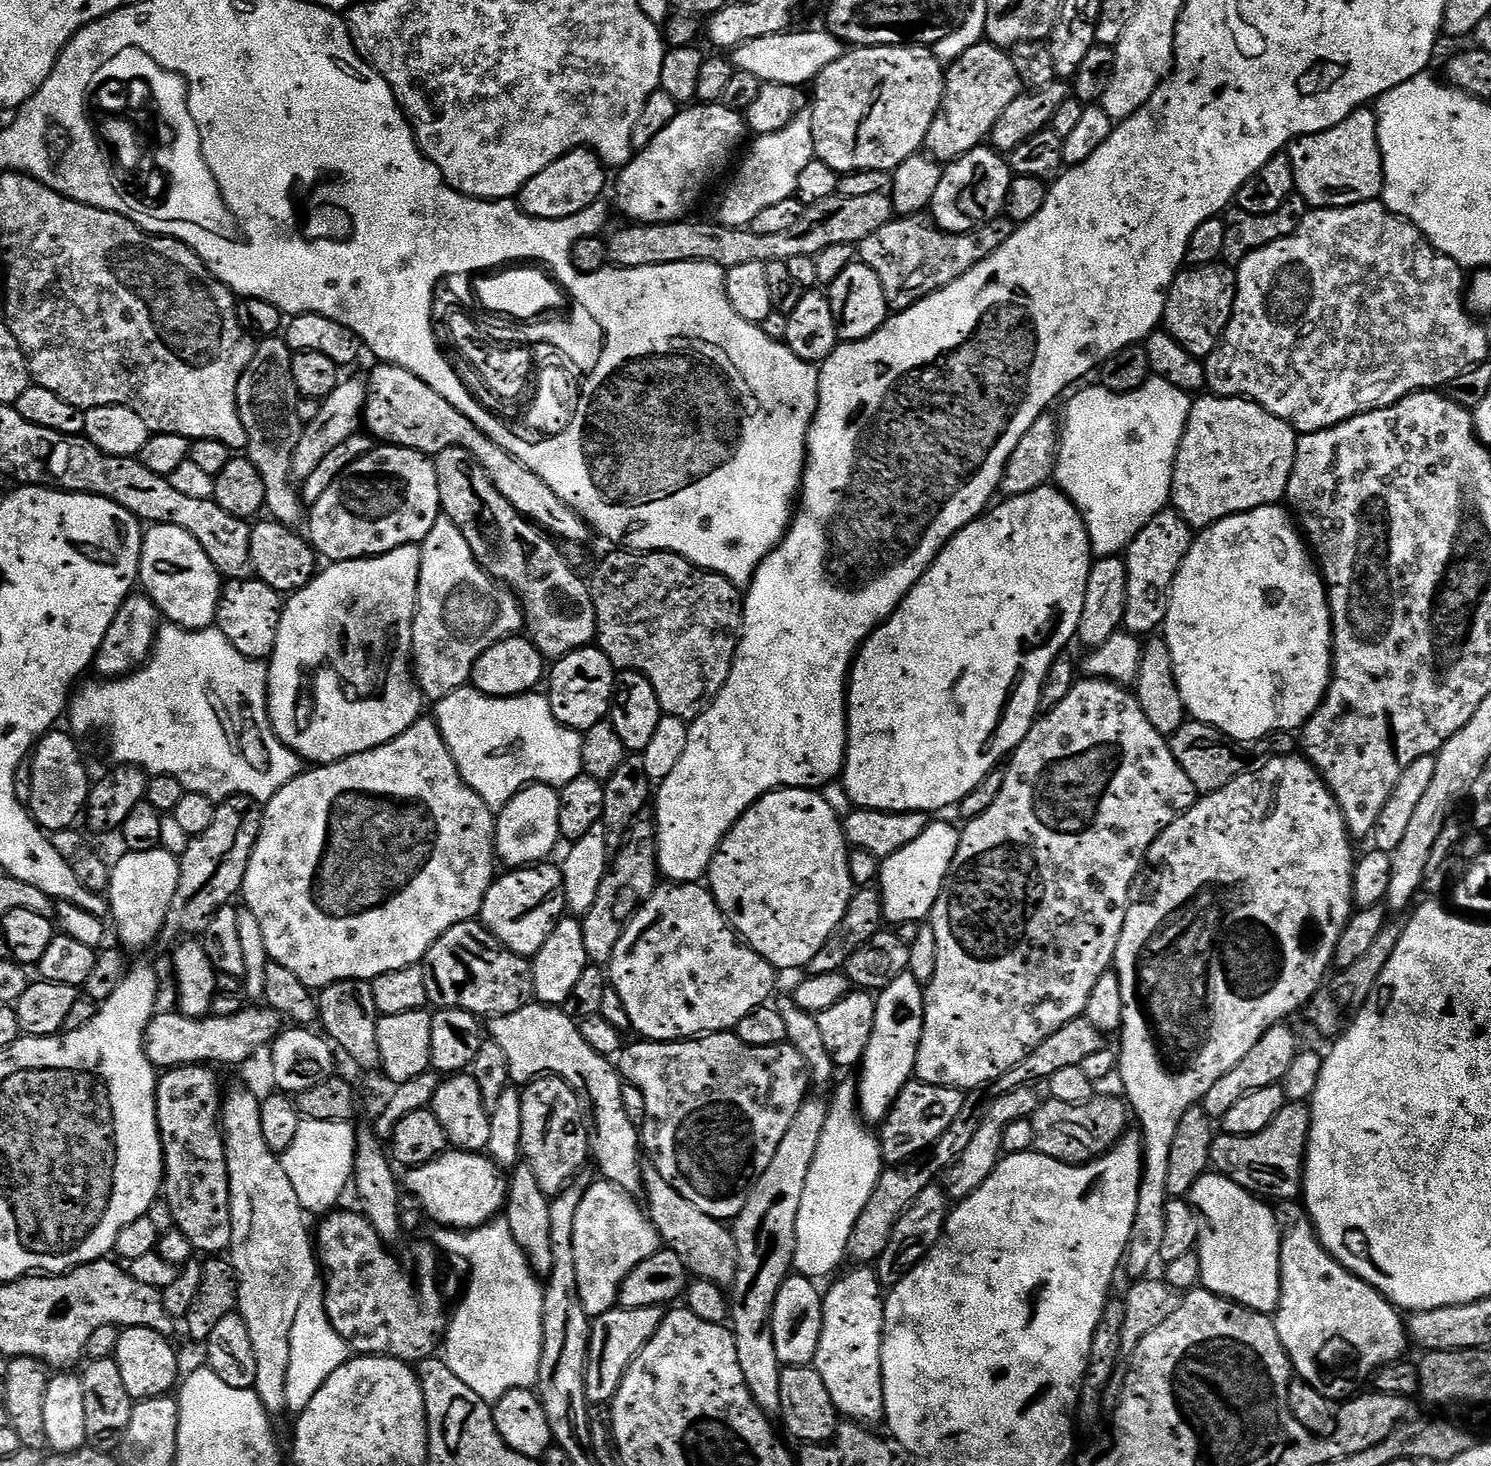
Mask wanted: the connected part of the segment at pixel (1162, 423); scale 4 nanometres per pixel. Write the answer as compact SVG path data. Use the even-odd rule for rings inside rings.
M1150 378L1133 392L1112 392L1103 386L1095 387L1081 387L1081 392L1064 408L1054 480L1082 514L1092 551L1097 557L1102 557L1123 553L1150 518L1169 507L1172 467L1192 409L1193 397L1178 390L1178 386L1170 386L1170 382L1155 378Z

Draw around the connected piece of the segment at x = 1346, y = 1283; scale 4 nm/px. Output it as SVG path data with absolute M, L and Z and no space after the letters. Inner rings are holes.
M1282 1200L1274 1211L1282 1222L1280 1304L1274 1313L1278 1338L1299 1379L1333 1402L1347 1401L1377 1370L1405 1359L1404 1351L1410 1348L1405 1317L1378 1289L1343 1268L1320 1245L1303 1203Z

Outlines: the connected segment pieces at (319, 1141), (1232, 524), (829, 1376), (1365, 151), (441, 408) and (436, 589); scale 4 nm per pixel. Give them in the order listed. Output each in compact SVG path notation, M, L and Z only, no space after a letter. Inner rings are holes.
M301 1119L298 1134L290 1150L282 1154L284 1169L294 1186L294 1194L298 1194L298 1202L302 1202L305 1213L320 1212L327 1214L337 1207L344 1187L348 1188L353 1179L357 1129L347 1120L334 1122L318 1122Z
M1274 504L1262 506L1249 512L1227 516L1225 520L1220 520L1217 524L1211 524L1209 528L1203 529L1193 539L1192 548L1186 554L1174 578L1172 597L1168 603L1168 613L1162 629L1162 639L1168 643L1174 674L1189 717L1193 720L1200 720L1203 724L1214 726L1218 731L1225 732L1231 740L1237 742L1260 740L1263 736L1270 735L1271 732L1292 732L1295 728L1296 731L1303 729L1324 701L1328 687L1332 685L1334 629L1332 607L1328 604L1328 590L1319 567L1310 555L1309 545L1301 529L1294 523L1293 517L1287 511L1284 513L1282 509L1283 507Z
M856 1266L853 1269L829 1292L823 1293L820 1341L814 1367L818 1374L822 1374L822 1382L826 1382L826 1390L841 1417L865 1426L876 1426L884 1420L882 1285L871 1267Z
M1371 107L1356 109L1330 130L1299 137L1288 145L1286 154L1294 166L1296 192L1309 209L1345 208L1381 199L1384 163L1378 142L1378 122Z
M380 362L375 366L377 368L373 370L372 377L366 380L368 399L364 402L362 424L377 441L412 448L429 458L435 458L442 450L464 448L472 459L479 462L482 470L486 470L498 494L502 494L502 498L506 498L514 510L523 514L525 520L532 521L537 528L553 537L560 536L561 541L588 544L593 539L594 533L588 523L573 508L566 506L558 494L554 494L554 490L550 490L550 486L546 486L538 474L534 474L534 470L513 460L510 453L498 446L498 442L491 440L485 432L479 432L466 414L450 406L442 394L430 390L422 378L410 374L410 370L400 368L397 364Z
M442 514L436 519L430 534L426 534L420 544L420 557L422 566L412 635L412 667L420 691L429 701L435 702L454 694L454 690L465 687L472 679L478 658L482 658L482 654L486 654L490 646L502 642L508 636L517 635L525 627L526 621L516 593L488 575L474 558L470 542L462 538L462 530L458 530L458 526L454 526L448 516Z

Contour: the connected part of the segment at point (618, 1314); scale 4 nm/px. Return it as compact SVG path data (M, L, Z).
M646 1306L645 1308L611 1308L606 1314L592 1320L592 1337L588 1351L588 1369L586 1370L586 1394L593 1405L607 1405L618 1394L622 1378L628 1367L642 1354L650 1338L658 1330L666 1315L664 1308Z

